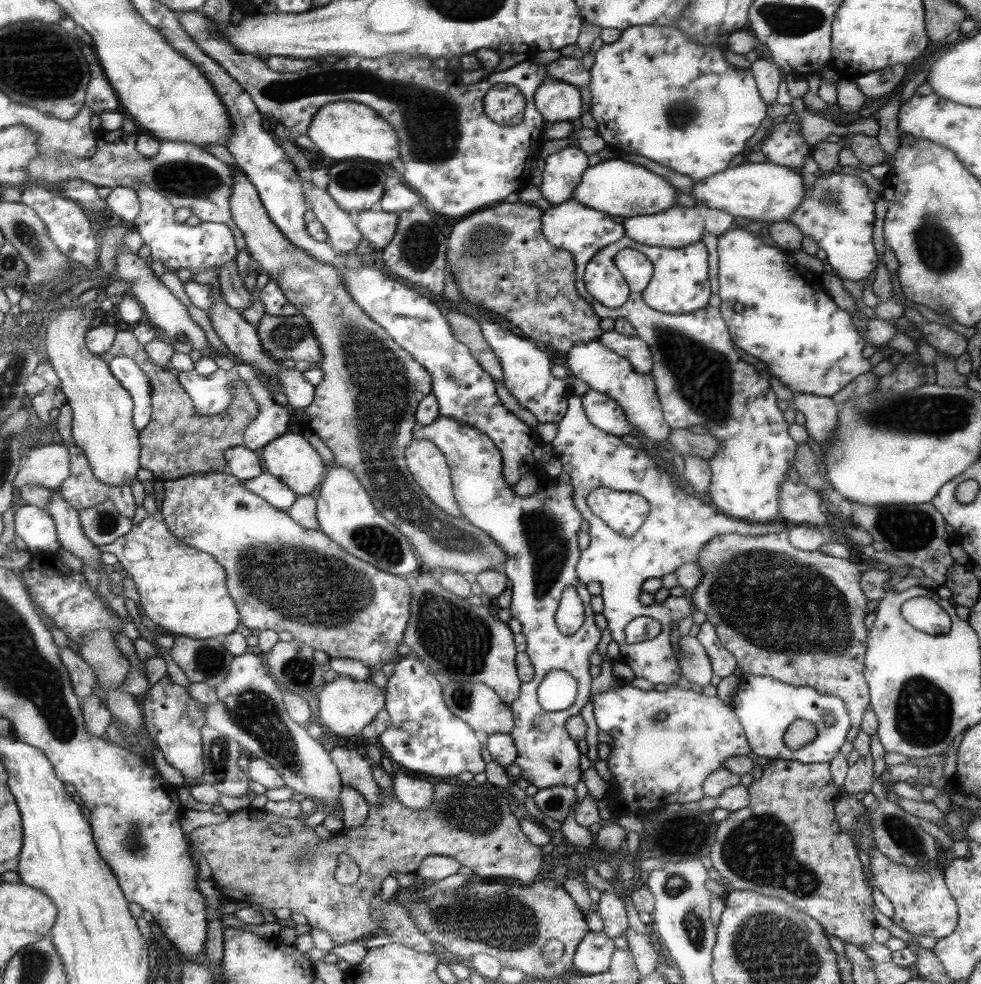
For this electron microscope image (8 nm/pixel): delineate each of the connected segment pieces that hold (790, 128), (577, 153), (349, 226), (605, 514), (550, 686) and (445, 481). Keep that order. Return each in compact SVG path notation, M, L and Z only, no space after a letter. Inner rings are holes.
M793 118L777 120L769 136L765 136L761 142L763 144L757 146L757 150L761 150L771 164L787 166L789 170L803 166L805 156L811 156L811 146L803 144L799 136L799 124Z
M565 146L561 152L545 158L543 198L553 206L561 206L573 198L573 188L587 170L587 156L579 146Z
M303 180L303 188L305 188L305 198L309 204L309 210L325 226L325 230L329 234L329 244L337 250L337 256L345 254L345 252L355 252L357 246L361 246L361 242L365 238L361 234L359 226L351 220L351 214L339 208L337 200L329 194L327 188L321 190L315 184L305 182L305 180Z
M597 486L589 492L587 504L619 538L633 538L649 514L649 502L639 494L615 492Z
M551 672L541 688L539 702L545 712L567 712L573 708L577 696L577 680L571 672Z
M415 438L407 448L407 462L425 494L447 514L465 520L465 512L455 498L453 468L445 452L433 440Z

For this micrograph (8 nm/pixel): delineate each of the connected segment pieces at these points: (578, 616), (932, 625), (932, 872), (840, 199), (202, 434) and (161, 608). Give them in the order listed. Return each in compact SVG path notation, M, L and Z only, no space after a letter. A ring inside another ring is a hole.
M567 588L567 592L563 592L557 614L555 614L555 622L561 634L565 636L575 636L575 632L581 628L585 620L585 608L581 598L577 596L575 588Z
M917 596L909 598L901 604L901 616L909 622L915 630L931 634L931 636L945 636L951 630L949 614L931 598Z
M877 850L871 854L869 866L873 874L873 886L879 888L893 904L893 924L907 930L909 934L933 936L935 940L945 940L955 932L959 920L957 902L951 896L945 884L945 874L937 868L937 862L933 864L933 868L913 872L907 866L891 862L885 854Z
M829 174L827 178L815 176L815 182L811 186L805 184L805 196L787 222L793 224L803 238L811 238L819 246L819 250L827 254L825 268L835 278L861 282L873 276L875 262L879 262L871 244L873 204L875 202L867 198L867 188L857 176L843 176L843 174ZM825 190L829 190L831 196L835 198L835 206L821 204Z
M123 330L117 334L115 346L101 356L105 362L113 362L117 356L129 356L139 364L151 378L153 384L153 422L141 432L141 444L143 444L143 454L141 454L141 466L145 470L151 470L155 478L159 480L179 480L185 476L193 474L225 474L229 472L229 460L227 452L231 448L243 446L245 444L245 434L247 428L253 424L253 420L261 414L259 404L255 402L251 390L247 388L245 382L237 382L235 386L235 404L229 406L223 414L219 416L201 416L197 412L197 404L193 396L185 390L181 384L181 378L171 374L169 370L163 370L161 366L153 364L147 346L143 346L135 332Z
M163 516L145 518L143 522L135 524L135 528L127 536L121 536L117 542L113 542L109 546L101 546L101 550L119 556L125 572L135 580L135 584L139 588L143 610L159 628L167 630L169 634L175 634L175 636L187 634L197 640L199 638L201 640L209 640L209 638L223 640L223 636L231 636L233 632L241 630L241 626L243 626L241 610L237 608L237 602L233 600L233 594L229 592L227 572L215 560L217 556L185 544L181 538L177 538L173 534L173 530L169 528L169 524Z

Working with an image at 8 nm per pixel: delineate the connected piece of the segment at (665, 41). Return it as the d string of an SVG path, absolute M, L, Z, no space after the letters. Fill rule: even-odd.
M633 26L633 28L625 28L621 32L621 36L615 40L615 44L603 44L597 52L593 50L585 50L587 54L593 54L593 66L589 68L591 72L591 82L589 82L589 90L591 90L591 108L589 108L589 114L591 118L597 122L597 134L607 142L607 146L613 150L613 148L619 148L627 154L639 154L647 160L653 160L661 166L667 166L669 170L673 172L679 172L679 174L685 174L689 176L691 180L703 180L703 178L709 178L717 172L723 172L725 168L729 168L729 160L733 156L737 156L739 152L743 152L745 148L745 142L753 136L755 128L759 128L761 120L765 118L765 108L763 108L763 102L761 102L761 96L759 96L759 90L757 90L757 82L751 74L751 70L741 70L737 66L731 66L723 60L723 52L725 48L723 46L701 46L701 44L695 44L691 42L689 38L683 36L683 32L679 32L677 28L671 28L671 26Z

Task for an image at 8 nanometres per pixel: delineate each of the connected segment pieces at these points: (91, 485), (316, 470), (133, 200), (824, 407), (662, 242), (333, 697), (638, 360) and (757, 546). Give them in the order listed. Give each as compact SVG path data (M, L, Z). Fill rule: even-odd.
M69 444L71 452L71 476L65 480L61 488L57 488L59 496L63 496L65 502L75 506L79 512L85 512L87 508L93 508L97 504L105 504L111 500L127 518L135 518L137 502L133 496L133 490L129 486L113 486L99 480L91 468L89 458L85 456L85 450L77 444Z
M289 432L277 440L273 440L267 448L261 450L263 456L263 464L267 468L269 474L279 476L297 496L311 496L311 492L315 490L315 486L323 486L323 476L325 476L325 464L321 454L309 444L309 440L301 434L301 432Z
M117 186L107 198L107 206L111 216L127 226L133 226L133 222L139 218L143 208L137 190L129 186Z
M791 390L791 394L793 394L791 396L793 408L805 416L807 434L811 434L811 438L817 444L823 442L831 434L837 422L839 408L833 404L831 398L821 398L821 396L813 396L797 390Z
M673 206L667 212L659 212L653 216L633 216L623 222L625 236L637 244L643 246L655 246L655 248L693 248L693 244L701 244L703 234L711 234L719 238L721 234L729 232L729 228L735 228L733 216L725 212L717 212L705 206L693 206L693 208L681 208Z
M337 676L333 682L319 690L319 716L335 736L341 734L343 738L351 738L361 734L363 728L369 726L383 708L387 708L387 694L371 682L359 682L349 676Z
M611 330L611 332L605 332L605 336L599 336L597 340L609 352L617 354L625 362L631 362L635 372L639 372L639 374L649 374L651 372L651 368L653 368L651 354L637 334L635 336L625 336L625 334L619 334L619 332Z
M787 532L771 534L771 536L735 536L735 534L717 536L701 550L697 564L701 566L703 580L693 590L693 610L703 612L707 622L713 624L719 642L723 644L723 648L727 648L737 658L737 664L741 666L743 674L773 676L775 680L781 680L789 686L809 686L809 688L815 688L817 694L837 696L837 698L841 698L841 702L845 702L845 706L849 706L849 714L853 714L853 728L861 728L861 720L865 718L865 706L869 706L869 684L867 684L865 674L863 674L865 672L865 652L867 652L867 640L865 640L867 630L863 626L863 618L867 614L867 606L865 606L865 596L861 594L859 584L857 584L859 572L857 572L855 564L851 564L849 560L843 560L843 558L825 556L823 552L797 550L789 542Z

